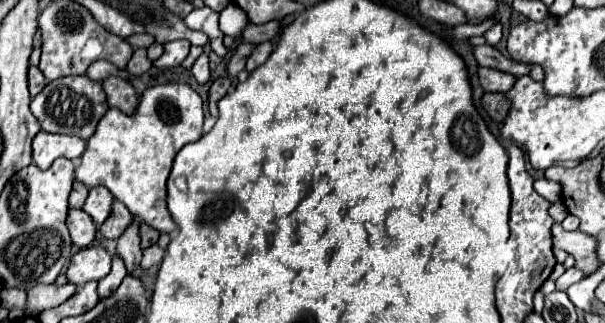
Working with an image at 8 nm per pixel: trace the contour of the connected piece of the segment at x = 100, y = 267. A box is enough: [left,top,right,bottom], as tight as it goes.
[67,245,111,287]

